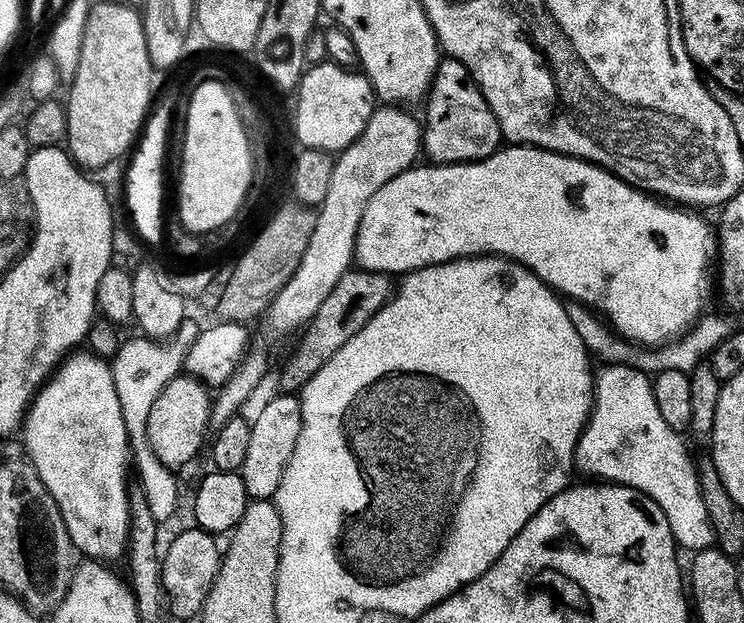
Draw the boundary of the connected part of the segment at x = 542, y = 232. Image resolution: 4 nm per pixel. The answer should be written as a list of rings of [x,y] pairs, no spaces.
[[[504,146],[494,154],[485,156],[483,160],[474,160],[467,164],[433,164],[425,163],[425,168],[413,166],[402,174],[390,178],[366,202],[362,210],[362,222],[356,235],[355,263],[366,272],[382,272],[385,274],[407,274],[421,268],[429,268],[435,264],[445,264],[448,260],[462,260],[469,256],[502,256],[515,260],[524,268],[528,268],[543,284],[553,292],[569,301],[584,304],[585,307],[602,314],[610,325],[611,331],[621,340],[634,345],[661,345],[685,332],[701,315],[700,307],[704,304],[704,291],[708,288],[708,259],[713,259],[717,251],[717,237],[713,225],[703,220],[701,213],[689,210],[684,206],[673,206],[663,199],[619,180],[613,172],[599,168],[589,160],[579,160],[576,156],[567,156],[564,152],[551,152],[545,148],[531,146]]]

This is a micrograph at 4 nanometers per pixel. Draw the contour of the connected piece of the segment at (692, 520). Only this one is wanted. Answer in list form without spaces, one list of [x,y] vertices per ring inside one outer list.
[[[604,364],[600,369],[602,369],[601,372],[597,371],[594,376],[594,383],[592,385],[592,410],[588,413],[588,423],[581,428],[580,440],[576,444],[575,467],[579,471],[581,468],[582,471],[589,472],[592,475],[589,477],[599,478],[601,481],[611,482],[613,484],[626,484],[629,488],[636,488],[638,491],[644,493],[644,495],[649,496],[654,502],[658,502],[662,514],[666,514],[666,522],[670,522],[672,537],[676,539],[676,543],[681,549],[692,548],[691,550],[699,550],[713,547],[712,523],[706,514],[706,502],[700,493],[700,483],[696,477],[693,459],[688,458],[688,452],[684,449],[684,444],[680,441],[679,434],[672,429],[673,425],[658,410],[656,395],[652,393],[653,381],[650,379],[649,373],[639,372],[637,369],[632,369],[628,365]]]

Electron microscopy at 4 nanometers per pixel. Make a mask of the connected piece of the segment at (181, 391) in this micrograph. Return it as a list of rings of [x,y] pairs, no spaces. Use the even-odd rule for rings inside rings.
[[[177,374],[154,398],[148,419],[148,441],[158,460],[167,468],[181,470],[200,452],[204,435],[210,432],[209,425],[210,392],[195,376]]]

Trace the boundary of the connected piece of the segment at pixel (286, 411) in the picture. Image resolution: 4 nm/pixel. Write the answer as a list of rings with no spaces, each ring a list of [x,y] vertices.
[[[279,394],[260,408],[256,421],[249,427],[245,461],[239,473],[252,500],[272,500],[282,482],[282,474],[294,454],[300,428],[300,402],[295,395]]]

